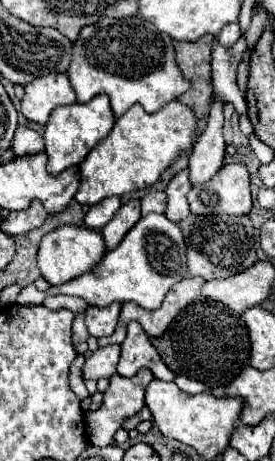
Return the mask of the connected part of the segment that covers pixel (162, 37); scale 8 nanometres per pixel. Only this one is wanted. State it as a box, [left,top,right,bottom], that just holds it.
[68,16,190,118]

